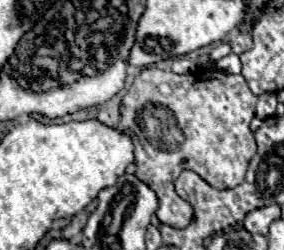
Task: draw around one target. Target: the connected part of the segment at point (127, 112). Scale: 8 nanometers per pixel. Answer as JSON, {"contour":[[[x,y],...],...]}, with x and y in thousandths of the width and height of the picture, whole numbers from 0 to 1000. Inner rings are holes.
{"contour":[[[511,272],[489,288],[426,400],[426,472],[405,520],[447,536],[468,560],[482,656],[475,704],[553,776],[560,832],[546,856],[560,888],[609,912],[651,912],[673,888],[673,824],[609,760],[609,728],[623,720],[623,696],[637,696],[637,680],[687,680],[715,720],[771,760],[820,752],[863,720],[870,656],[905,608],[898,544],[877,512],[884,480],[898,472],[898,416],[905,384],[870,352],[870,328],[849,296],[799,296],[729,272],[701,272],[687,296],[651,304],[560,272]]]}

